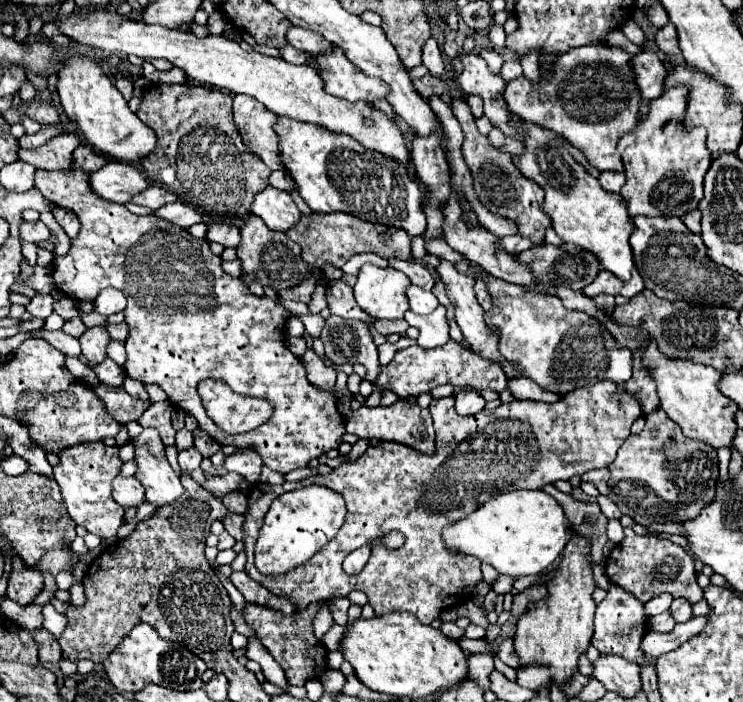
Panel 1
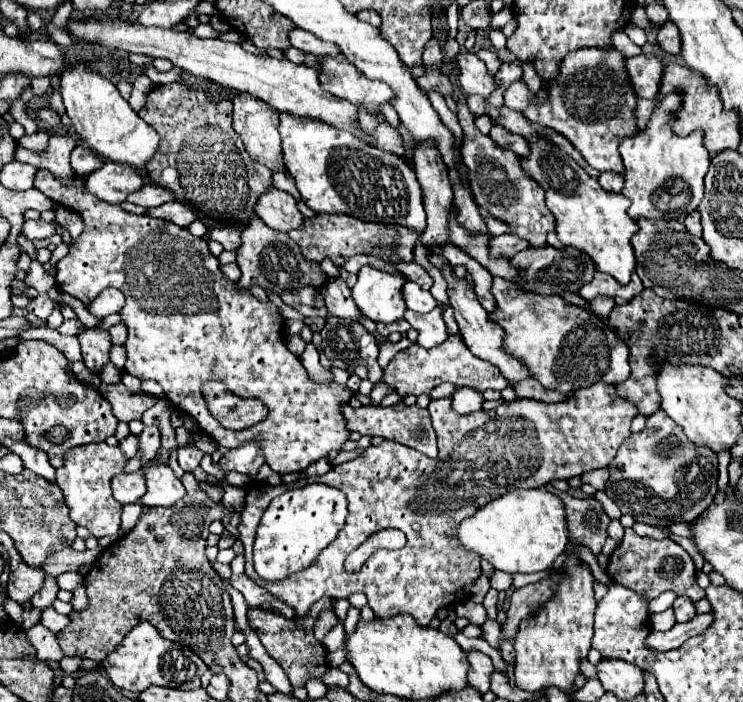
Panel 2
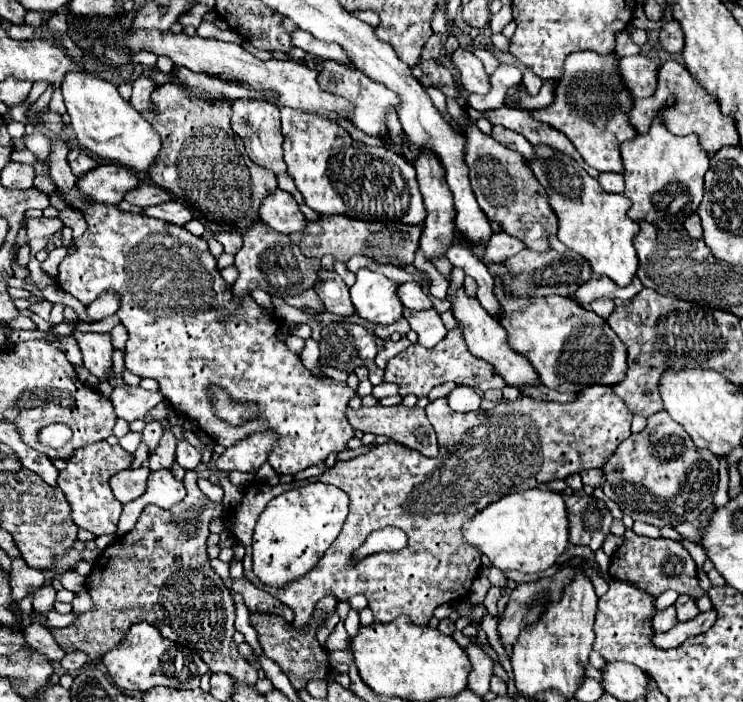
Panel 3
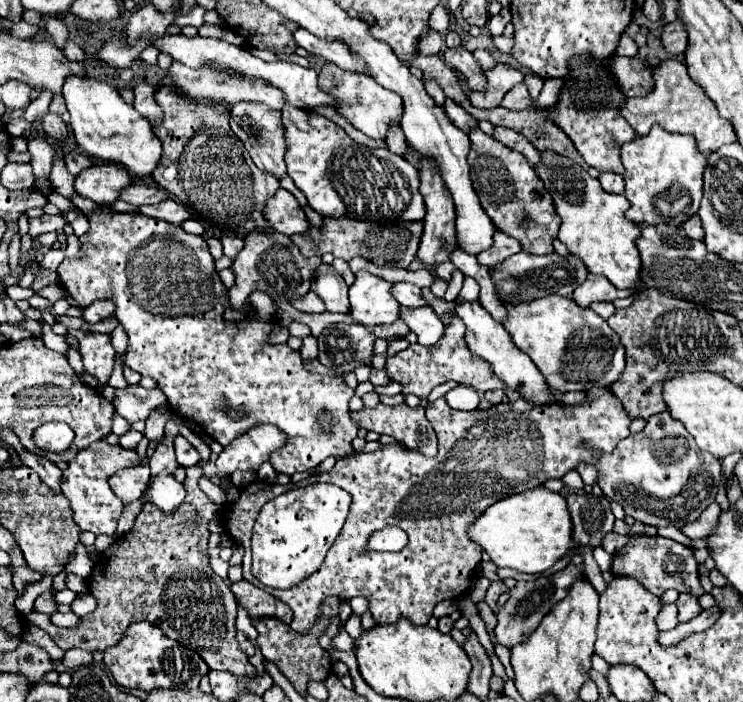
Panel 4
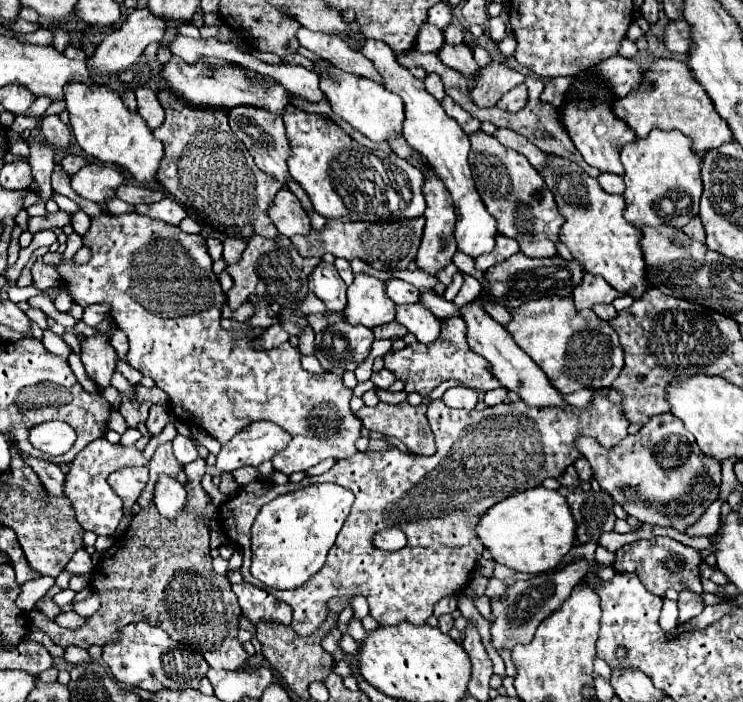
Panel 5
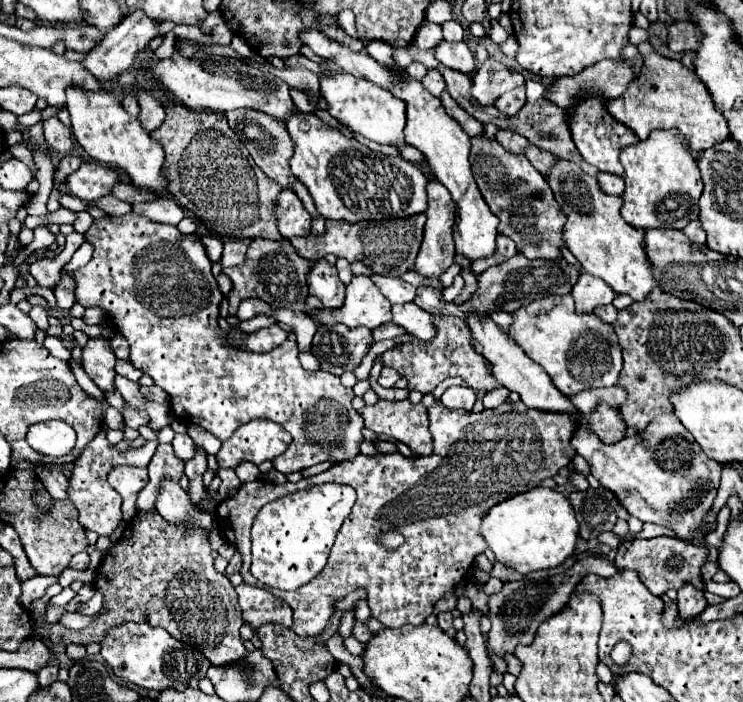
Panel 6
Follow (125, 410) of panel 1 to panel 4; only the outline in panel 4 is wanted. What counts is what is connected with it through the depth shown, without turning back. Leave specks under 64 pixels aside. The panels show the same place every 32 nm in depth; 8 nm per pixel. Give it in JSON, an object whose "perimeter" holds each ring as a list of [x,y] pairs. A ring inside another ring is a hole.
{"perimeter":[[[140,384],[138,386],[128,386],[126,390],[116,390],[116,400],[114,408],[116,412],[128,420],[128,424],[134,424],[138,420],[146,420],[154,404],[146,404],[148,398],[154,398],[150,392],[160,392],[160,388],[146,390]]]}

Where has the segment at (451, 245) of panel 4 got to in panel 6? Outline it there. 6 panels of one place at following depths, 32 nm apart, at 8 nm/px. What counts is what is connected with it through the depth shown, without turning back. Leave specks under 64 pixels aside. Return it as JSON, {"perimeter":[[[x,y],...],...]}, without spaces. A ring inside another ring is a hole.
{"perimeter":[[[428,182],[428,208],[426,208],[426,230],[424,230],[424,242],[418,252],[414,272],[418,272],[424,278],[440,278],[452,264],[454,264],[454,240],[452,240],[452,226],[454,226],[454,202],[450,198],[450,192],[438,182]]]}

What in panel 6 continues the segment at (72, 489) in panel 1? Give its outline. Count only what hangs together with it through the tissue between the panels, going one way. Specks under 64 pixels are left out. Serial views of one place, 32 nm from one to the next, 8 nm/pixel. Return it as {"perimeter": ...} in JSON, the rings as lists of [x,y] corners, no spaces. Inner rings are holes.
{"perimeter":[[[168,425],[160,430],[157,440],[148,441],[142,448],[136,448],[136,450],[120,452],[114,446],[110,446],[110,442],[106,440],[106,430],[100,430],[96,434],[96,438],[78,456],[76,468],[72,470],[72,478],[70,478],[68,494],[70,494],[72,504],[78,508],[78,520],[80,520],[80,524],[86,530],[94,530],[100,536],[108,536],[120,524],[120,520],[122,520],[122,512],[120,512],[122,496],[108,484],[108,480],[106,480],[108,472],[114,466],[118,466],[118,464],[130,464],[130,466],[142,466],[142,468],[146,468],[150,464],[150,458],[152,458],[156,446],[161,443],[171,443],[174,436],[174,430],[171,425]]]}

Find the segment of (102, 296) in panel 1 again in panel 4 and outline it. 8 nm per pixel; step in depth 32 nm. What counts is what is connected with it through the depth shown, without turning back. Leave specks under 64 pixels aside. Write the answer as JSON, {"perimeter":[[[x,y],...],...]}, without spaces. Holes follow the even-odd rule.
{"perimeter":[[[100,300],[100,302],[84,308],[84,322],[86,324],[96,324],[108,316],[112,316],[112,304],[108,304],[108,300]]]}

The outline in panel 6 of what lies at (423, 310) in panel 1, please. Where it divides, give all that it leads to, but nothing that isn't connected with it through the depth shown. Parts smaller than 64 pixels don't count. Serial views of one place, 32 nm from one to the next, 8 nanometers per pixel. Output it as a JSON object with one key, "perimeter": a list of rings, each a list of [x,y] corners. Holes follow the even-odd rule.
{"perimeter":[[[370,274],[370,280],[374,282],[374,286],[392,302],[392,304],[404,304],[404,302],[412,302],[412,298],[416,296],[416,288],[400,278],[388,278],[382,274]]]}

